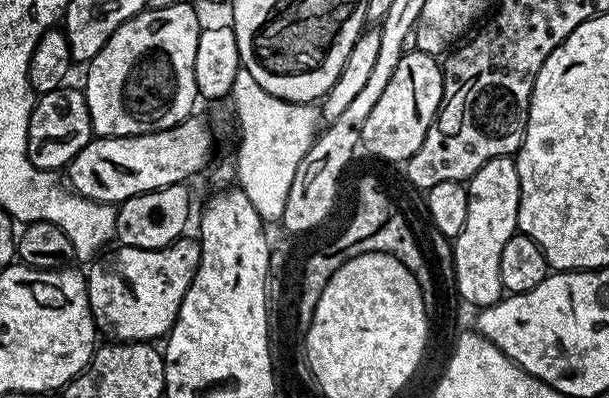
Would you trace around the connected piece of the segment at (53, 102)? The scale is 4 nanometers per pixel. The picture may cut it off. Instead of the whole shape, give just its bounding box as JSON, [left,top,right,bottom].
[28,87,94,170]

